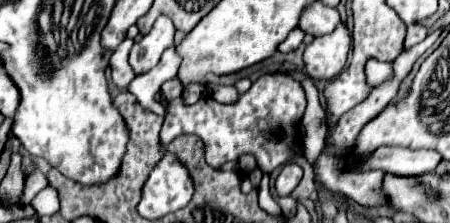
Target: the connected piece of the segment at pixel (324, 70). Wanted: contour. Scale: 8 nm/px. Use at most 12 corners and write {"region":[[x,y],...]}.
{"region":[[347,28],[315,38],[303,54],[315,80],[333,80],[351,48]]}

